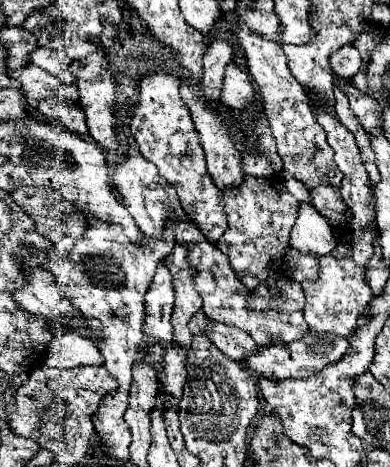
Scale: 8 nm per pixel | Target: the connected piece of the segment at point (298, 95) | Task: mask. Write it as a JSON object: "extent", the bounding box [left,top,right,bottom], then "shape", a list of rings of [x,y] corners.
{"extent":[239,31,343,191],"shape":[[[249,31],[245,37],[239,37],[239,41],[241,41],[241,47],[245,49],[249,71],[257,81],[271,133],[277,141],[277,153],[283,161],[283,175],[301,181],[309,191],[319,185],[341,187],[343,173],[337,169],[333,161],[333,149],[329,149],[329,143],[325,139],[325,131],[321,129],[321,125],[313,121],[309,99],[303,87],[291,75],[283,49],[277,43],[263,39],[253,31]]]}

